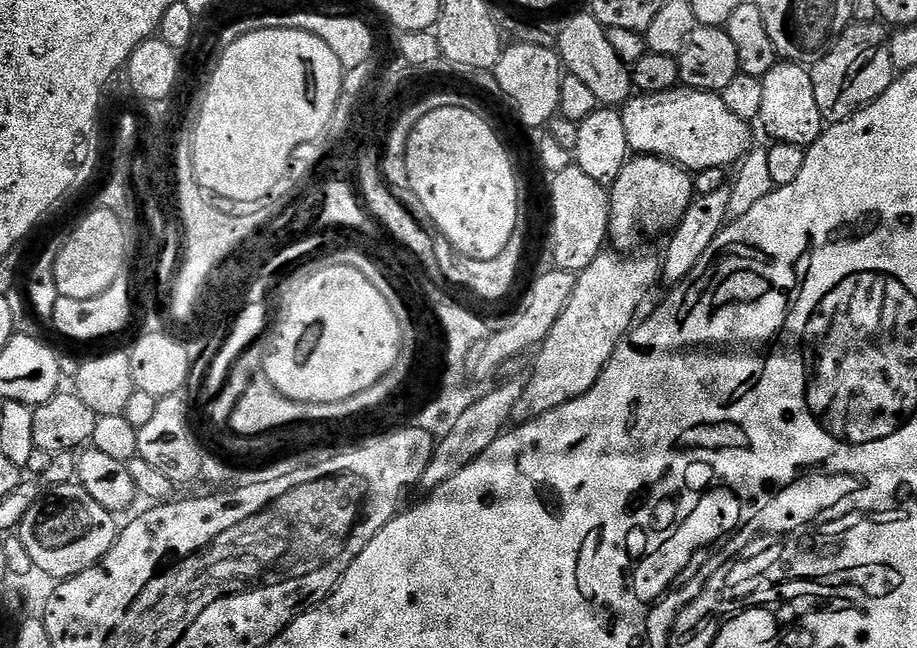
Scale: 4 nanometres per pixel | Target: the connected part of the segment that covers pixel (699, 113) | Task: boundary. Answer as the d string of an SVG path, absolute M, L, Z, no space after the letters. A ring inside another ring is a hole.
M675 86L660 93L650 93L648 95L636 94L623 105L622 111L620 112L620 117L622 118L622 127L624 127L626 130L626 142L628 143L629 149L631 149L633 153L642 156L662 156L666 160L672 160L675 164L680 165L682 168L691 170L693 173L701 172L707 168L727 169L729 167L728 164L732 164L731 166L739 165L740 161L748 155L754 144L754 141L752 141L752 132L750 129L748 129L751 128L749 121L738 118L738 114L733 114L733 112L727 108L723 95L715 92L699 92L693 88Z

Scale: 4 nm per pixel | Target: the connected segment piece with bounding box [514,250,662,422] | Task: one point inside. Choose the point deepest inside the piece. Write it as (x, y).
(608, 293)

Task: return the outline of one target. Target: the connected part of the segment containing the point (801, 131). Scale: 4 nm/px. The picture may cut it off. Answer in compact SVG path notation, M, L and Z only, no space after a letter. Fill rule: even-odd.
M781 59L762 77L762 110L758 124L759 127L764 127L769 141L777 144L790 142L794 146L802 146L805 150L823 134L826 121L814 99L812 73L805 65Z

